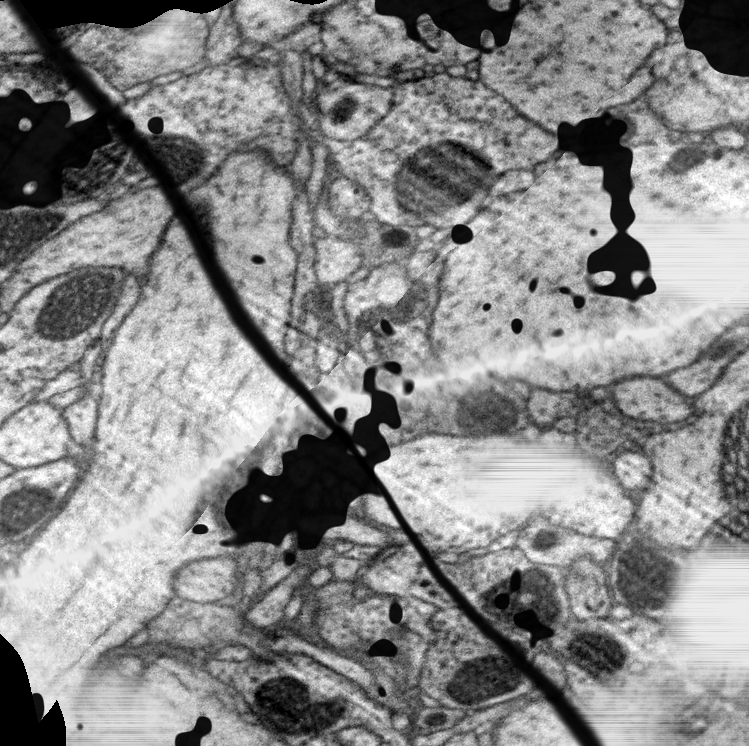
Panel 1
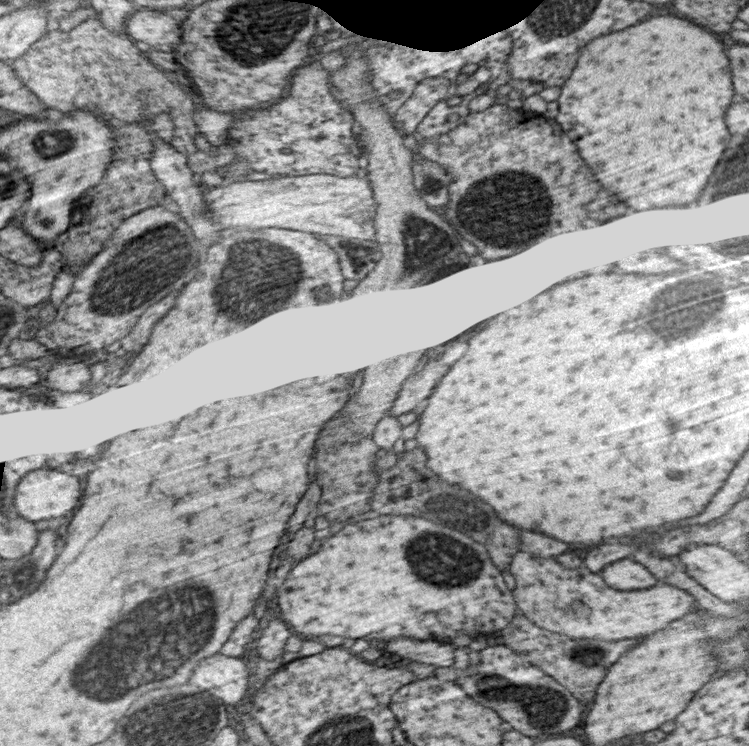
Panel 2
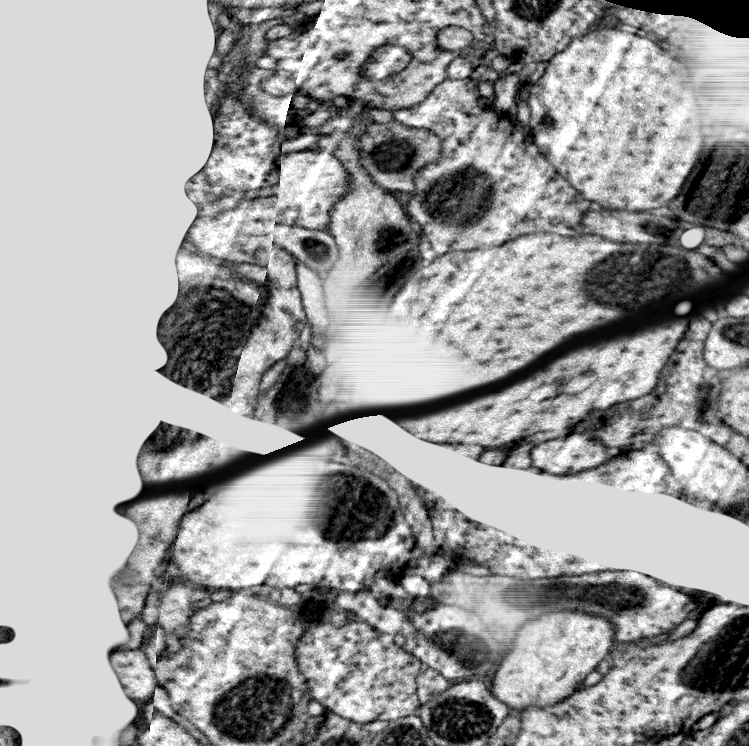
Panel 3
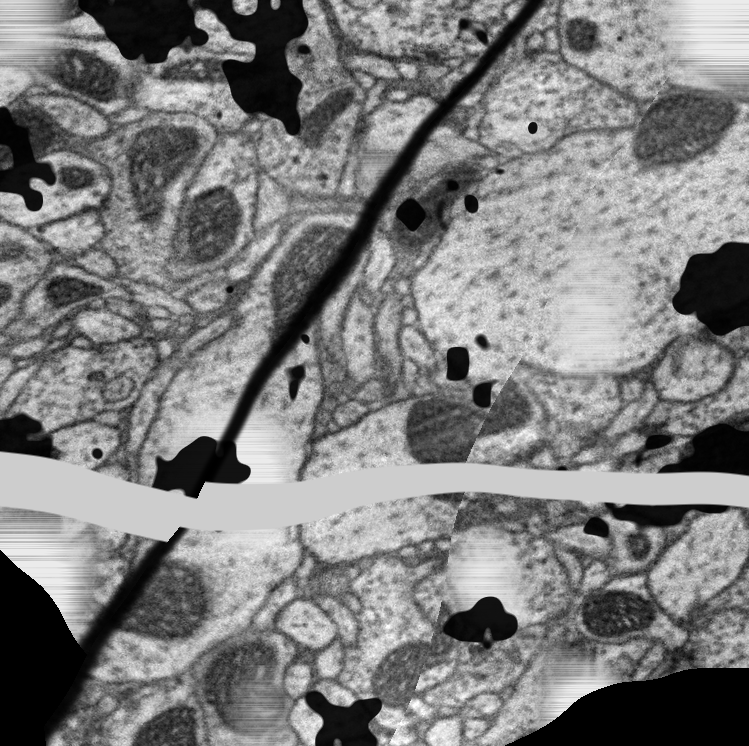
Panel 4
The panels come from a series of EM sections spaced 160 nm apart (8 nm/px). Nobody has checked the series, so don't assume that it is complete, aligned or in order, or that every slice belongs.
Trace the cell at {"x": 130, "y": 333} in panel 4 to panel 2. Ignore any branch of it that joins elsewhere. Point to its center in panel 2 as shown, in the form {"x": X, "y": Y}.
{"x": 68, "y": 376}

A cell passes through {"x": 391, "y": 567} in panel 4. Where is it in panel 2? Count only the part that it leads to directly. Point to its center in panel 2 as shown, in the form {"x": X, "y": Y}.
{"x": 332, "y": 714}

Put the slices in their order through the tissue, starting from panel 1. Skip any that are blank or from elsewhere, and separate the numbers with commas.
1, 2, 3, 4

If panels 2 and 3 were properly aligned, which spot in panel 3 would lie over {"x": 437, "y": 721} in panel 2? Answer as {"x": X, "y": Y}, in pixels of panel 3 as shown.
{"x": 359, "y": 678}

